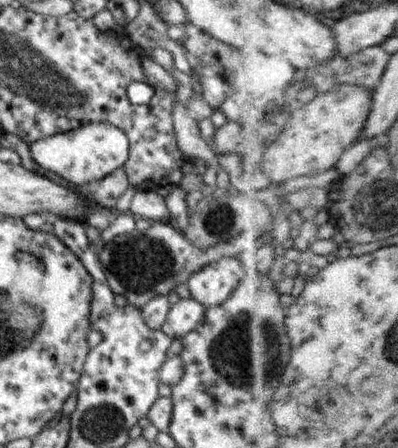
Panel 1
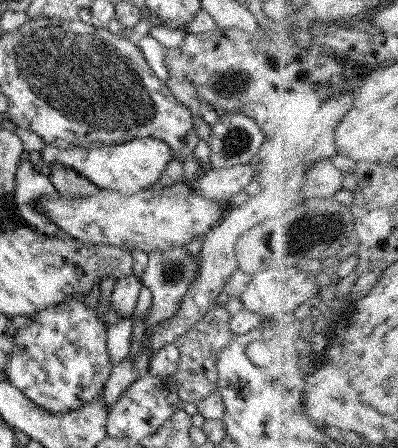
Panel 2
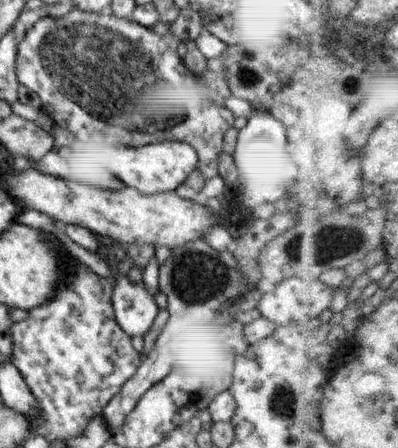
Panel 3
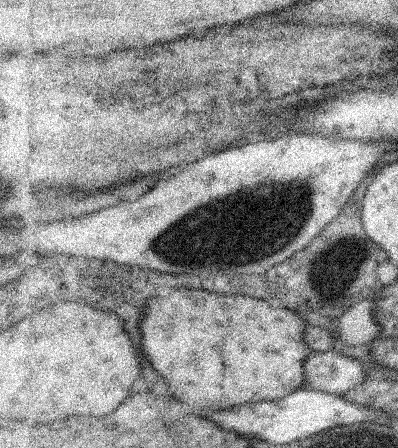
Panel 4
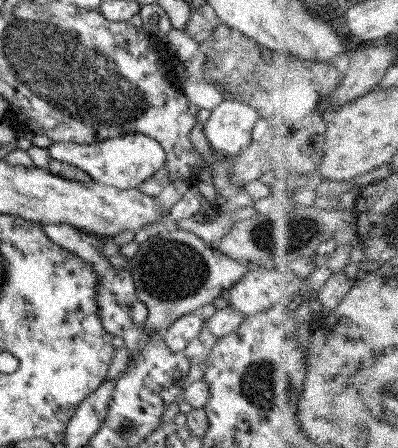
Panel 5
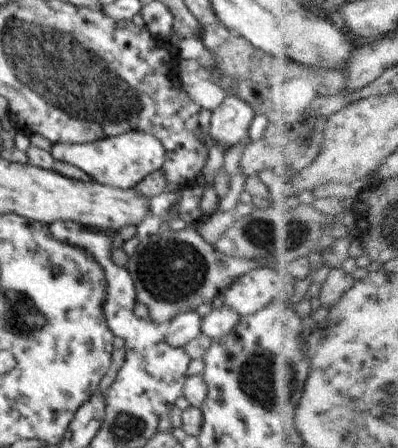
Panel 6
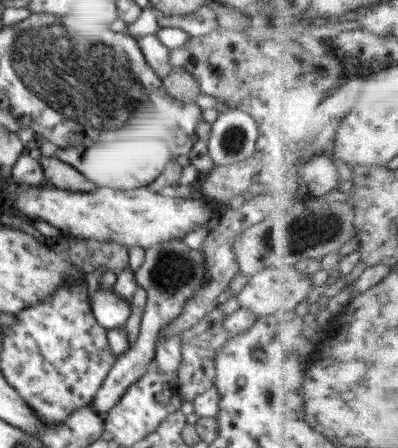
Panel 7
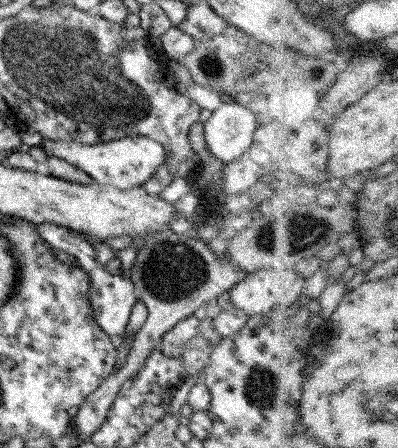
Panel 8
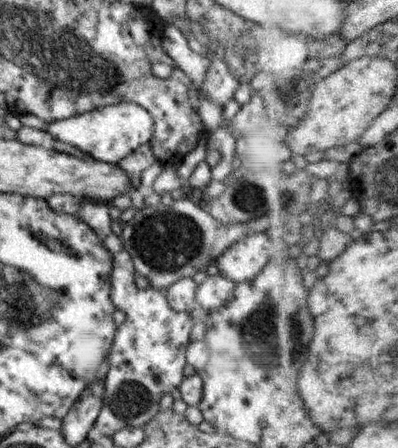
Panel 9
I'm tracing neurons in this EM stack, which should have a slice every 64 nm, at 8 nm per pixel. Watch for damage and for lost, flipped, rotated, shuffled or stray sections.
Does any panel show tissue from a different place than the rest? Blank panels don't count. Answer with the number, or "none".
4

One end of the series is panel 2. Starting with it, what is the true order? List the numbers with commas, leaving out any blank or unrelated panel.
2, 7, 3, 8, 5, 6, 9, 1

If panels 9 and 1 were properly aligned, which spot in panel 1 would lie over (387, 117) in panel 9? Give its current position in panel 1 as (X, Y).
(364, 143)

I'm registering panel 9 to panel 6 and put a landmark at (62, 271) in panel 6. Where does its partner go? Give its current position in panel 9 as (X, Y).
(59, 249)

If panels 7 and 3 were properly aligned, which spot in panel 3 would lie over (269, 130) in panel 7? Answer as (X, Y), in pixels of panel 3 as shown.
(300, 140)

